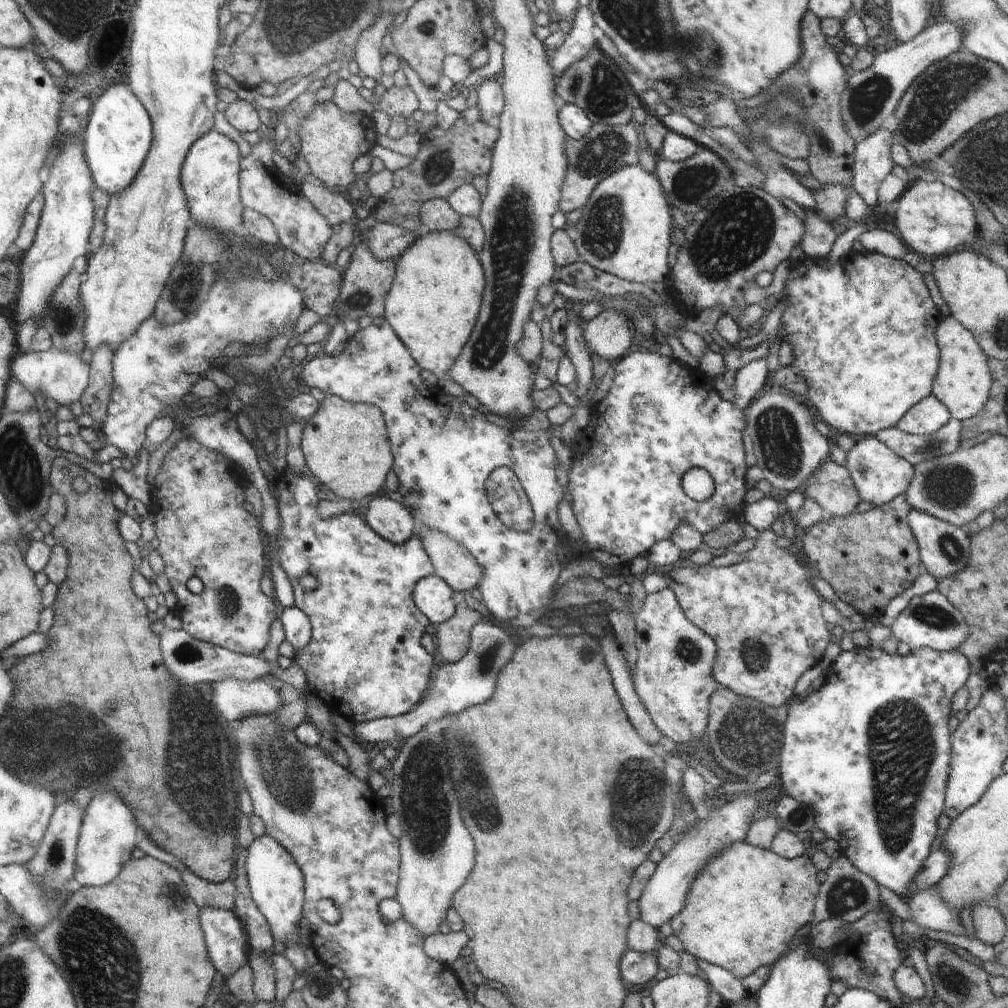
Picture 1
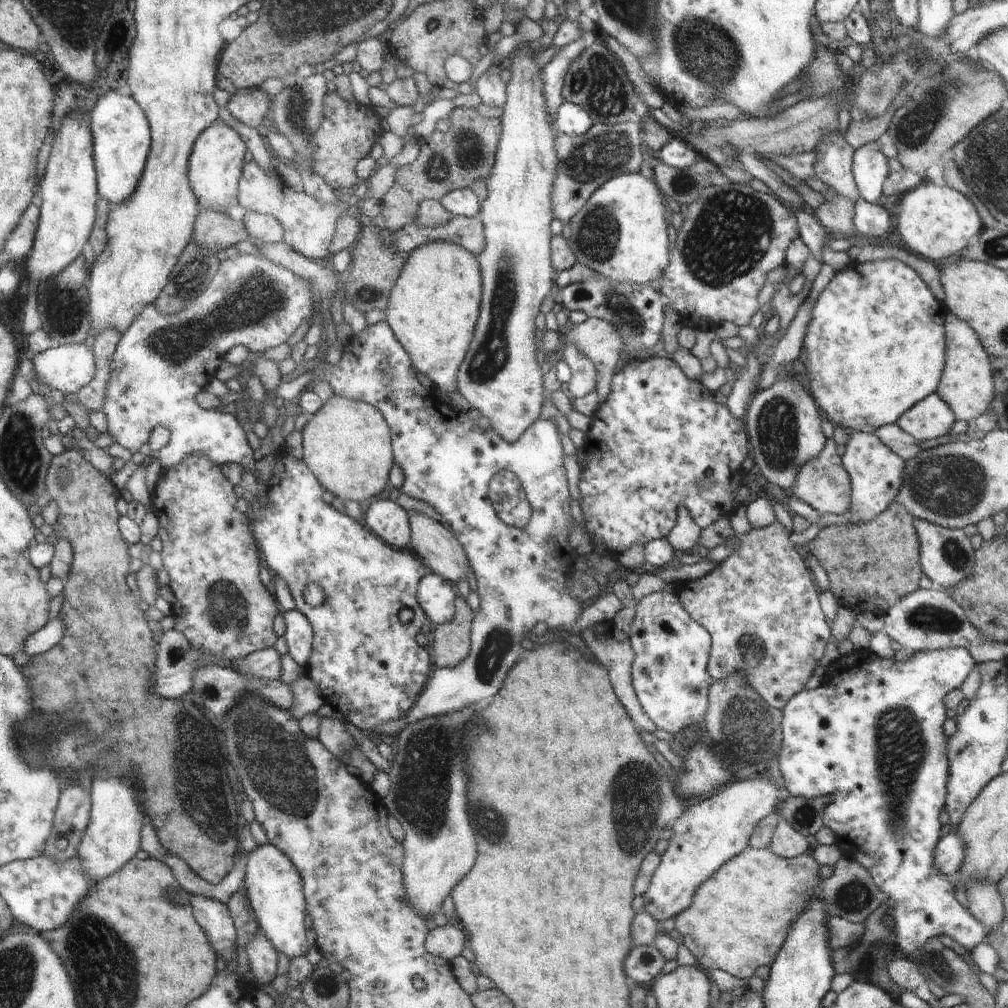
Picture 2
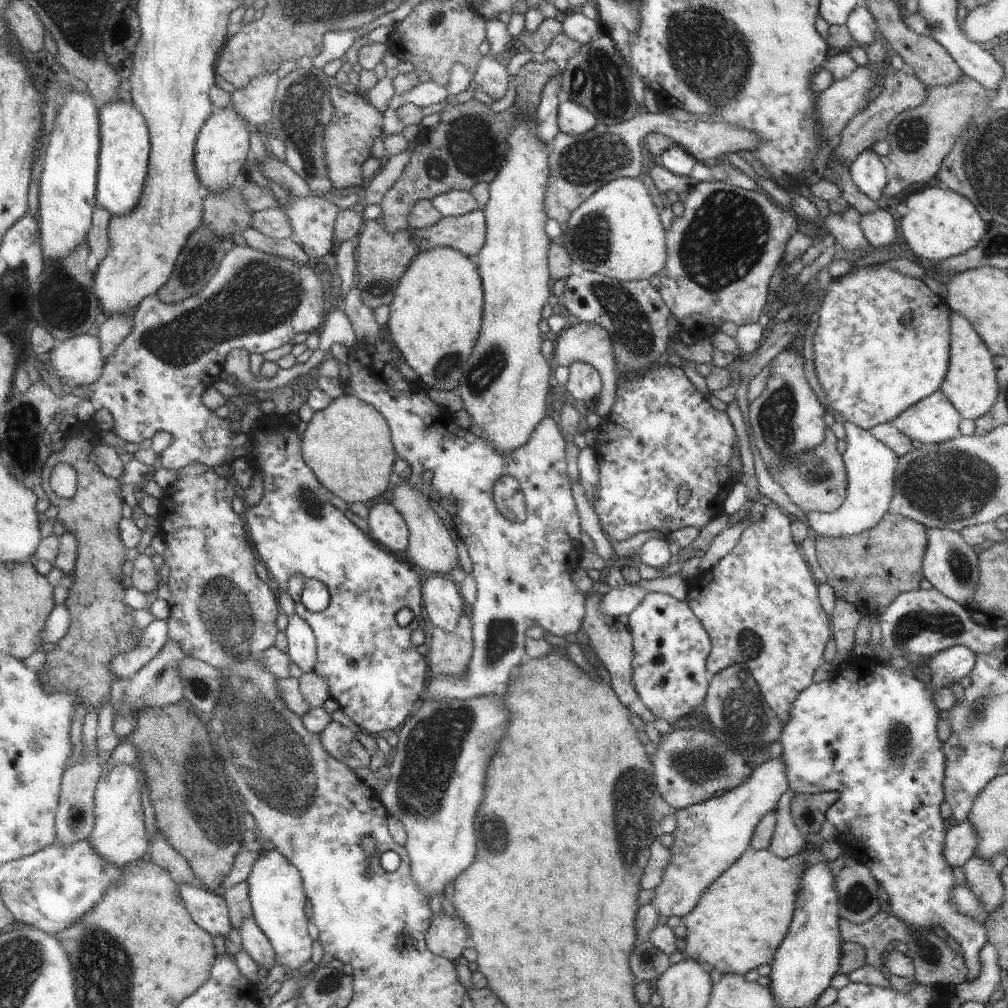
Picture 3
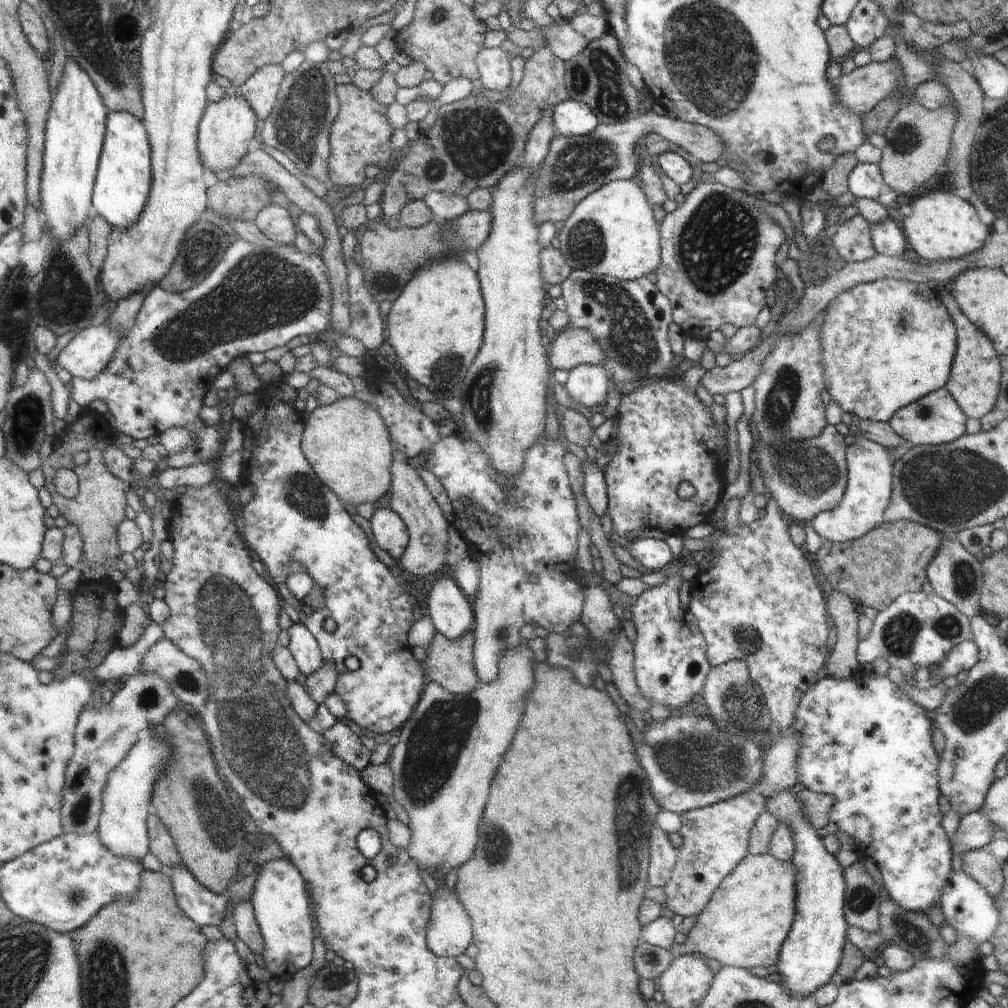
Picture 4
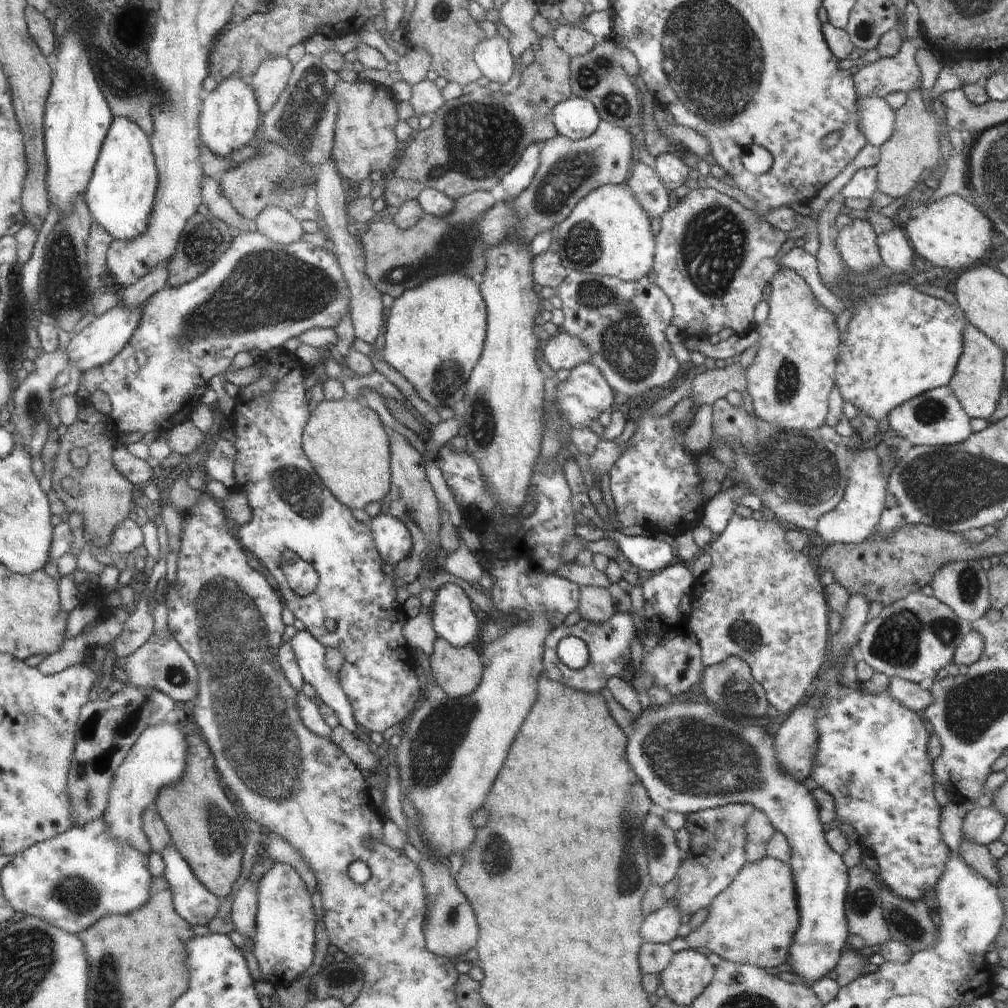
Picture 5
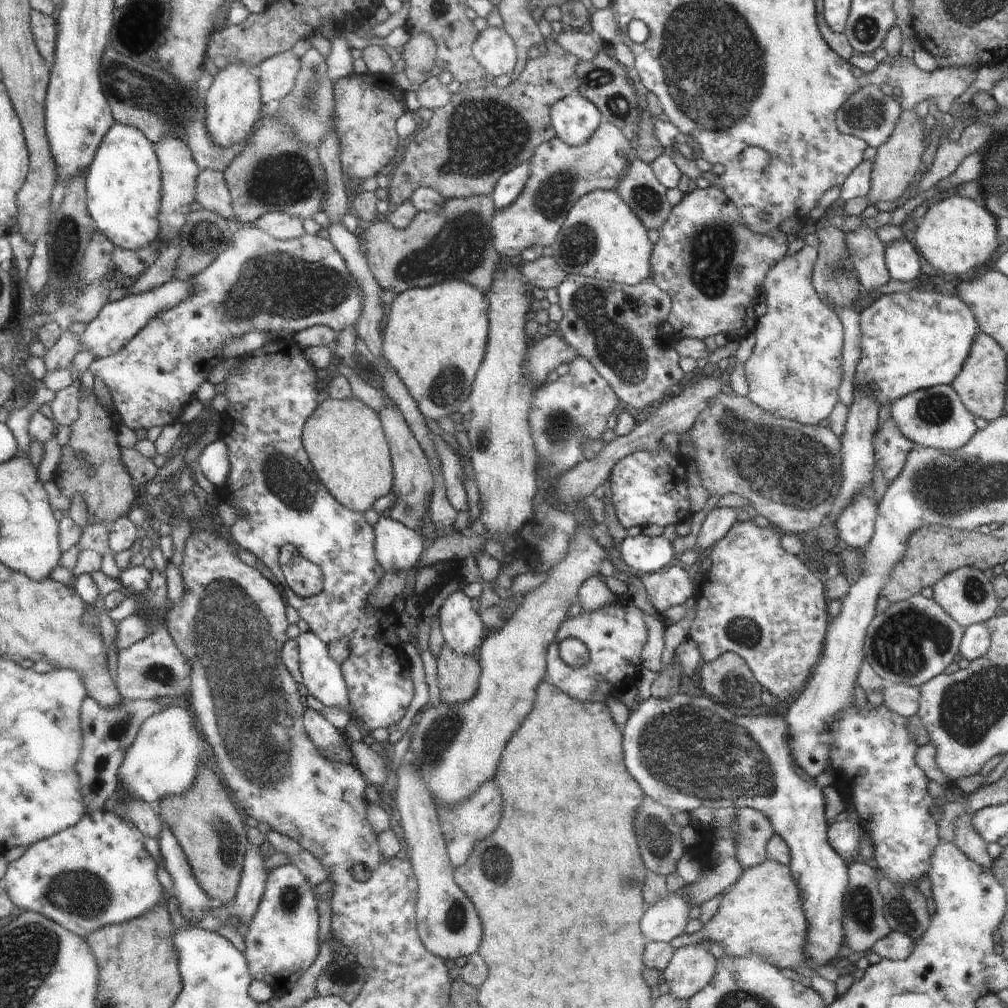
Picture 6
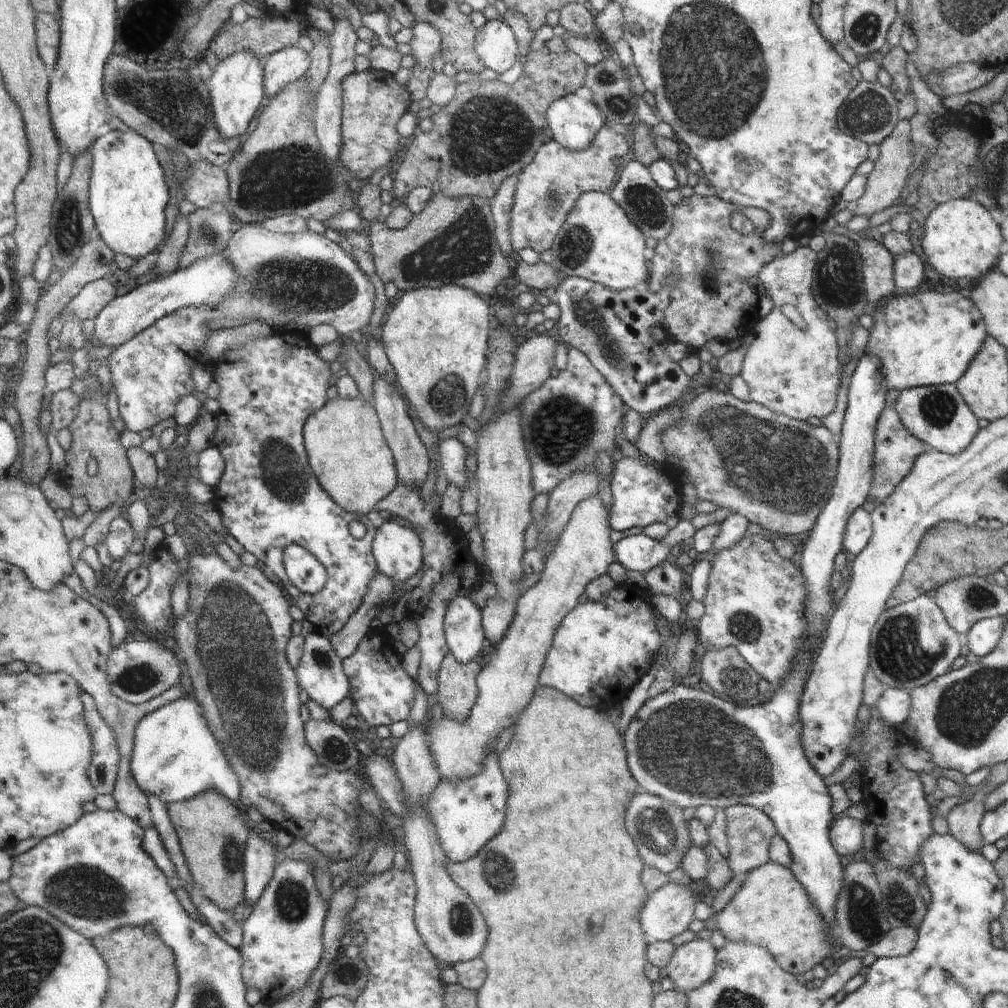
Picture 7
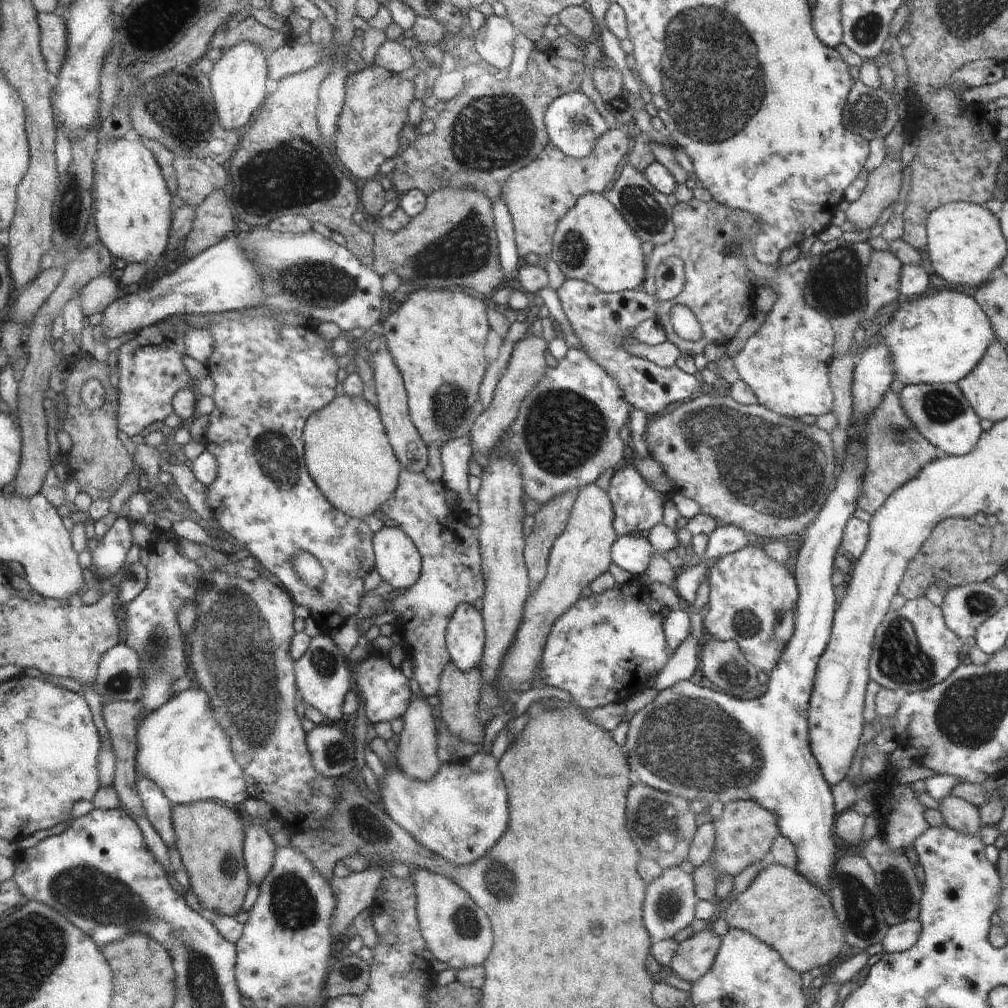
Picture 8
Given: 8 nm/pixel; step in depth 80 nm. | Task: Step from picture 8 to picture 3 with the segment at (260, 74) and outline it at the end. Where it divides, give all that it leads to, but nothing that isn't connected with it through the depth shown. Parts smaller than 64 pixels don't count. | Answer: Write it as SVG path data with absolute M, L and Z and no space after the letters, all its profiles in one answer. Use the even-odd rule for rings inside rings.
M230 106L216 111L205 122L200 136L197 137L195 158L196 170L205 193L224 193L235 185L236 176L240 174L248 158L248 138L251 136L245 119Z

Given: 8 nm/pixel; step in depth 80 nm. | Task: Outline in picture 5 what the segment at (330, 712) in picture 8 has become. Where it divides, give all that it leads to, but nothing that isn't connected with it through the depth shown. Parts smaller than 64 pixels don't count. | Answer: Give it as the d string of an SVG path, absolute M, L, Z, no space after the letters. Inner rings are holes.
M306 629L297 631L289 643L293 648L301 675L305 682L311 684L312 688L316 691L317 696L320 696L320 700L336 713L341 725L348 731L355 733L357 724L353 716L353 706L342 686L340 686L340 680L338 680L337 675L334 675L332 670L328 668L328 664L326 664L326 658L328 657L326 648L322 646L322 643L317 638L314 638L313 634L310 634L309 630Z

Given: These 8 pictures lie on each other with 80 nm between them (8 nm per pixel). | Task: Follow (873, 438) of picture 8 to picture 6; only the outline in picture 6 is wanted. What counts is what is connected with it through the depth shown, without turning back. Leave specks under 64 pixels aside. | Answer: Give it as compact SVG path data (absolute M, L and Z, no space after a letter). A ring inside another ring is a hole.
M892 418L882 426L876 442L874 452L877 454L878 464L889 485L889 482L904 469L906 457L908 457L910 449L914 449L914 444L902 434Z

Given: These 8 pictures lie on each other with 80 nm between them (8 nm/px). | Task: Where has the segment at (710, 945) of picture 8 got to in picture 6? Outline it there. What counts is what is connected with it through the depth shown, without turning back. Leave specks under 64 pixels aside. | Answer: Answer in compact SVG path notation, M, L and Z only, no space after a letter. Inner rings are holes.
M702 944L676 949L662 972L662 981L676 998L688 1000L700 993L715 977L717 962Z

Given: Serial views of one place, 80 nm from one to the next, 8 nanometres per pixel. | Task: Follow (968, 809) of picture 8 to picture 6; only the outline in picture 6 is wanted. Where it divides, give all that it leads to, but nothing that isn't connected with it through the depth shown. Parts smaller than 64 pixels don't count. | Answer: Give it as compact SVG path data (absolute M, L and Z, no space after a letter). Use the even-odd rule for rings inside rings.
M966 812L957 820L953 842L972 862L991 870L993 859L988 854L987 842L972 827L972 815L972 812Z

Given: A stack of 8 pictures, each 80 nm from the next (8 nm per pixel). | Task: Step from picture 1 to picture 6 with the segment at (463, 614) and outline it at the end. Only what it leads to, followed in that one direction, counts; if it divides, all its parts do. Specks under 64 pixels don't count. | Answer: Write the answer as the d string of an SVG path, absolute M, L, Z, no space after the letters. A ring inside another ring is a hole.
M444 643L436 659L436 680L442 701L457 705L476 696L481 678L481 664L476 655L459 655Z

